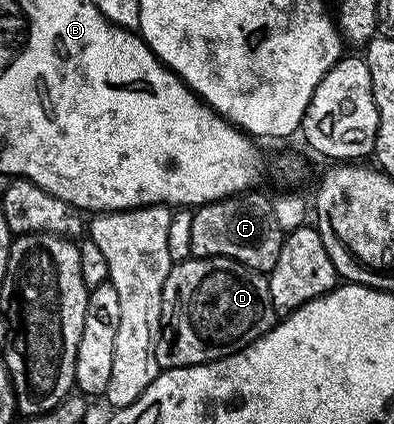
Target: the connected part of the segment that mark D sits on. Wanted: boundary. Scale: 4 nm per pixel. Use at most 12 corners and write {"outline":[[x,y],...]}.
{"outline":[[228,257],[171,266],[159,368],[274,328],[270,280]]}

